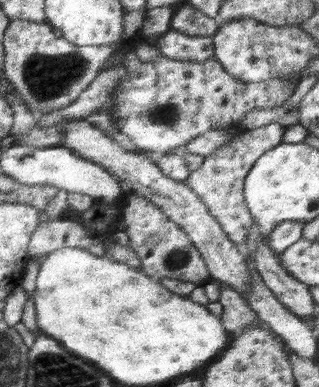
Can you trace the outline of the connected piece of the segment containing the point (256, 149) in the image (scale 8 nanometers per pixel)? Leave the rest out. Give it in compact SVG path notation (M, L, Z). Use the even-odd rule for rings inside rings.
M277 123L255 129L244 129L227 146L205 156L205 162L195 172L190 172L185 182L201 197L203 203L207 204L207 208L219 220L227 237L237 246L246 242L254 226L253 216L243 194L245 177L261 154L282 143L284 131L285 127Z

